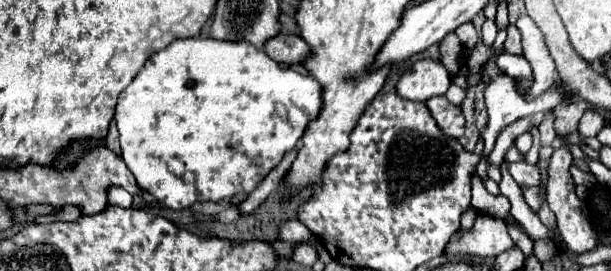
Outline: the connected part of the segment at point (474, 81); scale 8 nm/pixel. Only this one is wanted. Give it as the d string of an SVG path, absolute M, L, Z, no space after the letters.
M499 28L499 30L497 30L497 40L495 40L495 44L493 44L493 46L488 47L479 42L473 48L473 52L471 52L471 60L469 60L469 76L467 76L469 86L477 86L477 84L479 84L483 66L485 66L485 64L489 62L489 58L491 58L491 56L501 48L501 46L503 46L505 38L507 38L505 28Z

